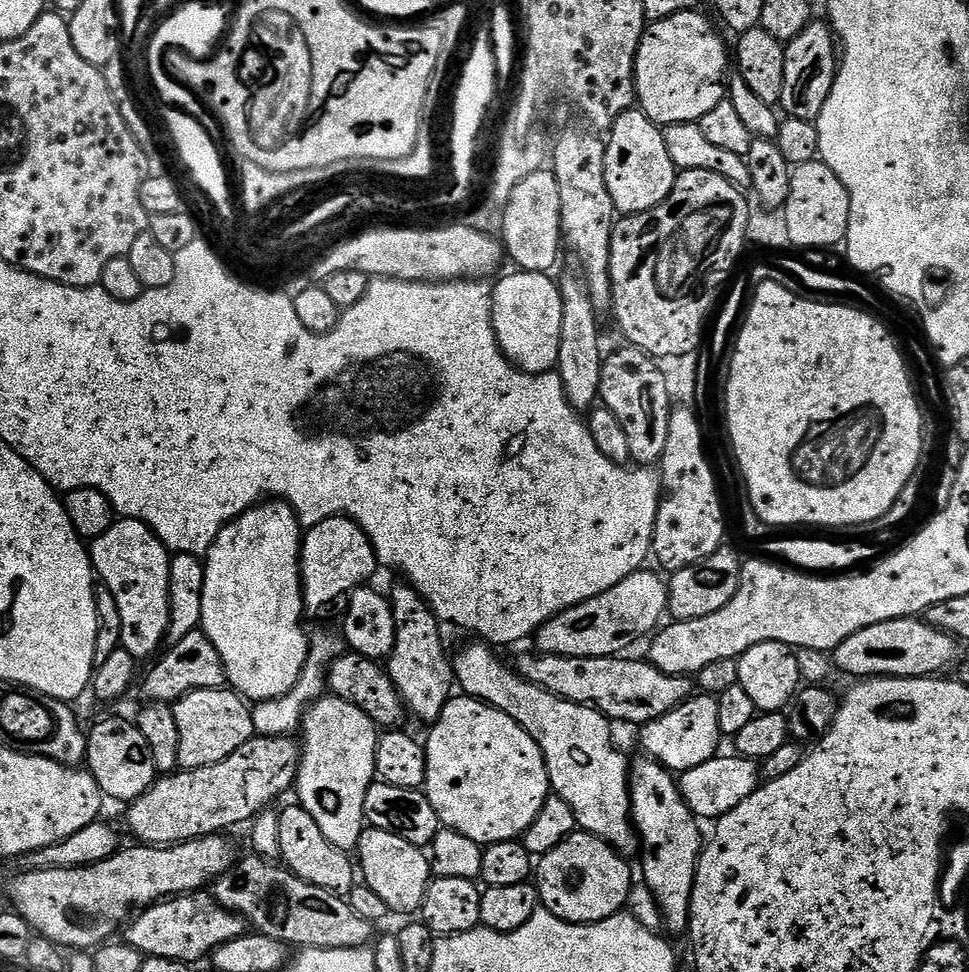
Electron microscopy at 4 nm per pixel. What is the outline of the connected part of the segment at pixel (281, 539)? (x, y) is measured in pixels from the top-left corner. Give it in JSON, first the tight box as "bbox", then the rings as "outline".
{"bbox":[200,498,309,702],"outline":[[[275,498],[247,508],[218,534],[204,560],[206,586],[202,590],[200,628],[214,642],[214,650],[224,663],[224,674],[231,691],[248,702],[277,700],[290,690],[308,661],[309,633],[304,633],[304,588],[300,585],[300,519],[289,504]]]}

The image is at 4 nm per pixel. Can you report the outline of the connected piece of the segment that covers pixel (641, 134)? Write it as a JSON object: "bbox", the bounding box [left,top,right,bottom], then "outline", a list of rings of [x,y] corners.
{"bbox":[606,106,678,217],"outline":[[[633,106],[614,122],[606,136],[606,190],[614,198],[614,206],[621,217],[642,214],[654,210],[674,190],[678,170],[670,162],[661,125],[655,124],[648,115]]]}

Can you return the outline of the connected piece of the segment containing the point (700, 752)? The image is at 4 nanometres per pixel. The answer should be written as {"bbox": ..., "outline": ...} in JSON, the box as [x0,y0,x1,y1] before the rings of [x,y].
{"bbox":[639,695,722,774],"outline":[[[693,695],[685,704],[680,704],[670,714],[662,714],[662,718],[651,720],[639,729],[640,744],[647,755],[661,764],[673,774],[690,770],[694,766],[702,766],[702,762],[717,755],[716,748],[722,743],[718,726],[718,702],[714,696]]]}

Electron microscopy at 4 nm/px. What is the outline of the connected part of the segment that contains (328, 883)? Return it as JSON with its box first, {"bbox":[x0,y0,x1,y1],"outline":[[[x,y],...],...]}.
{"bbox":[278,802,358,897],"outline":[[[292,802],[289,808],[279,809],[278,833],[281,843],[281,856],[283,867],[289,868],[302,882],[310,886],[318,886],[322,890],[334,893],[335,896],[348,897],[350,890],[358,883],[358,872],[354,867],[354,860],[347,852],[343,852],[334,842],[326,839],[326,834],[318,830],[318,822],[310,818],[306,809],[299,803]]]}

